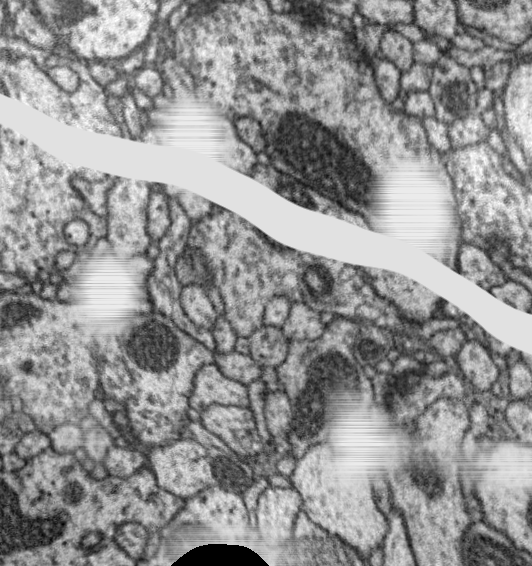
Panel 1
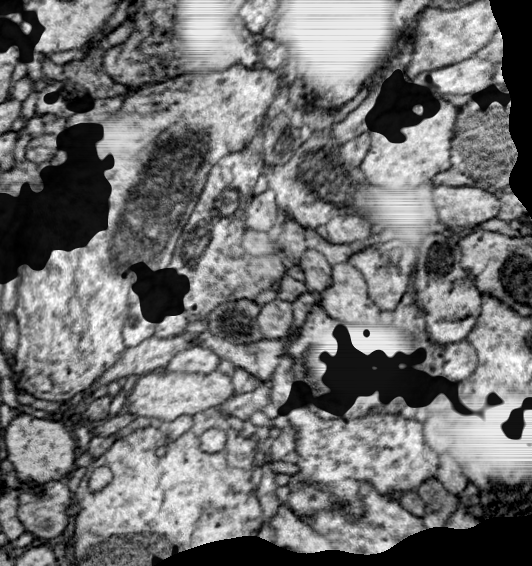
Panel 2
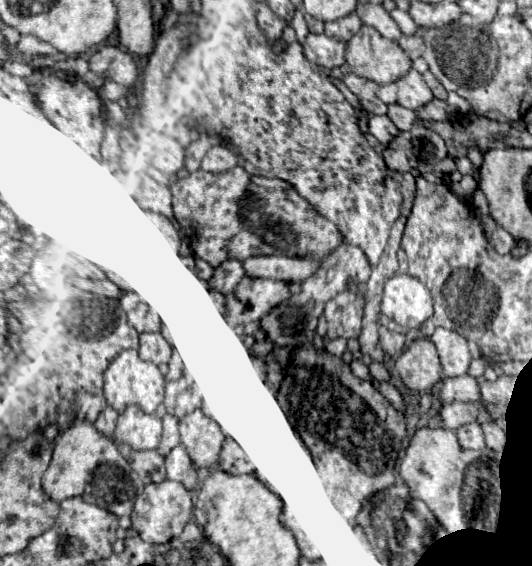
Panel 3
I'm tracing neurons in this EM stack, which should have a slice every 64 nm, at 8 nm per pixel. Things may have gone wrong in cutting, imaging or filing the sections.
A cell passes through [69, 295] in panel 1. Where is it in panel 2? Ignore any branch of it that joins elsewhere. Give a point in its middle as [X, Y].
[283, 448]

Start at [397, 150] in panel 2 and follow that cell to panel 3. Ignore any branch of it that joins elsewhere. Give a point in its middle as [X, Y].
[240, 514]

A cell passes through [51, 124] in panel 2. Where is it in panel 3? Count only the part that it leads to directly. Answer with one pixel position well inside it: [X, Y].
[383, 128]

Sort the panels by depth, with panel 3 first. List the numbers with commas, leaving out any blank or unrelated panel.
3, 1, 2

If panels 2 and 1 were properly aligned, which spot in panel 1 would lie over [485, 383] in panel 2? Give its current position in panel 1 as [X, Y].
[103, 485]

